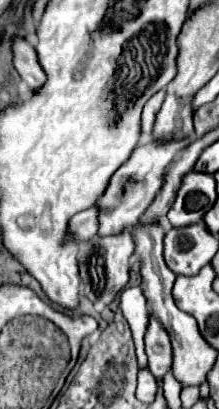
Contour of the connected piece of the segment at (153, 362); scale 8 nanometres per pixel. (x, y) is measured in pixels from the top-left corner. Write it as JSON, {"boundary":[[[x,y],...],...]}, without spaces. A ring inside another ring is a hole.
{"boundary":[[[149,312],[149,326],[145,332],[145,352],[149,356],[149,370],[155,380],[163,380],[173,364],[171,338],[163,324]]]}

